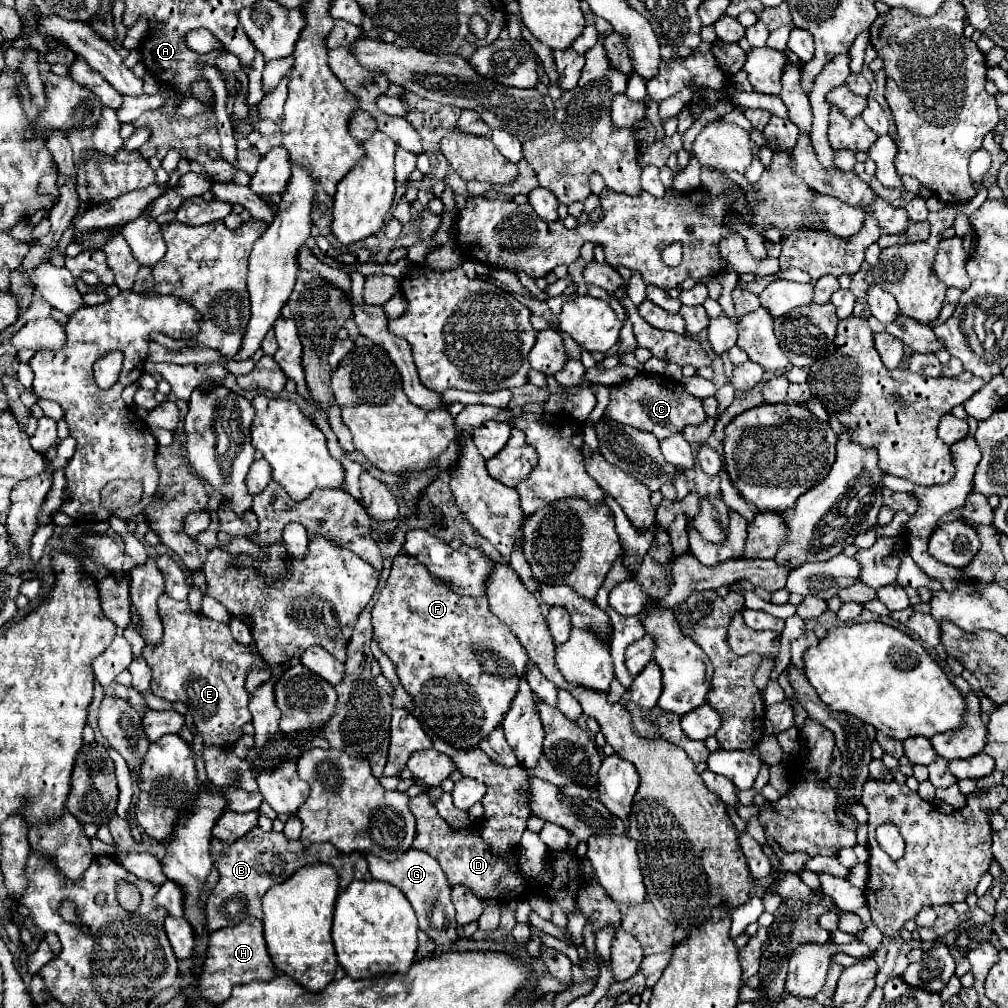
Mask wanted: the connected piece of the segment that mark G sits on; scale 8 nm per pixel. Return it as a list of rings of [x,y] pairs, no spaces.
[[[408,849],[400,857],[396,857],[394,861],[384,861],[384,859],[374,857],[370,853],[366,853],[364,857],[368,861],[368,867],[370,867],[370,873],[372,873],[374,879],[392,883],[406,895],[406,899],[410,901],[410,905],[416,911],[420,929],[426,931],[426,935],[440,949],[446,949],[452,941],[458,939],[458,925],[456,925],[456,919],[454,919],[456,911],[454,911],[452,901],[450,901],[452,889],[450,889],[444,873],[442,873],[438,861],[432,855],[428,855],[426,851],[420,851],[420,849]]]

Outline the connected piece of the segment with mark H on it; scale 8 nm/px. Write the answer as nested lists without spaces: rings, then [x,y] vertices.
[[[248,917],[238,925],[224,927],[220,931],[210,933],[208,953],[206,953],[206,959],[204,959],[204,965],[200,971],[200,981],[198,981],[200,997],[204,997],[206,1001],[210,1001],[214,1005],[220,1005],[230,997],[234,987],[256,981],[256,979],[270,981],[274,977],[276,977],[276,969],[274,969],[274,963],[266,949],[260,919]]]

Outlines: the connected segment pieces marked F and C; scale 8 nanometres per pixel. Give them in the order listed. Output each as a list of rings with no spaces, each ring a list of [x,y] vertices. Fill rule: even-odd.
[[[398,555],[392,563],[386,587],[380,591],[378,603],[372,609],[374,635],[380,649],[394,663],[402,687],[412,695],[414,705],[426,719],[428,727],[444,741],[456,747],[474,747],[482,737],[488,737],[502,715],[510,709],[510,703],[518,691],[518,683],[528,665],[528,655],[518,643],[512,629],[500,621],[490,609],[486,597],[456,595],[446,581],[434,577],[426,565],[410,555]],[[446,679],[450,683],[432,685],[436,691],[428,691],[428,681]]]
[[[644,373],[612,387],[610,405],[606,407],[604,415],[608,415],[614,421],[632,425],[636,429],[652,431],[658,439],[668,437],[668,433],[682,431],[690,423],[700,425],[708,419],[702,399],[688,395],[684,391],[678,391],[678,385],[674,381],[666,381],[658,375],[644,375]]]

